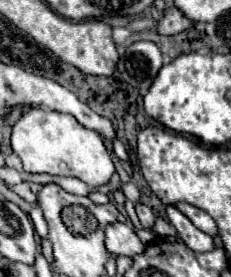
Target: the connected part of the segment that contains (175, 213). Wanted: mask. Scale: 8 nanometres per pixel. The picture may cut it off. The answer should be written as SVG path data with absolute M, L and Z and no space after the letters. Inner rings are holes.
M168 206L166 214L168 214L170 224L178 230L178 236L182 238L182 242L188 248L192 248L194 252L210 252L214 248L212 236L208 236L206 232L198 230L176 206Z

